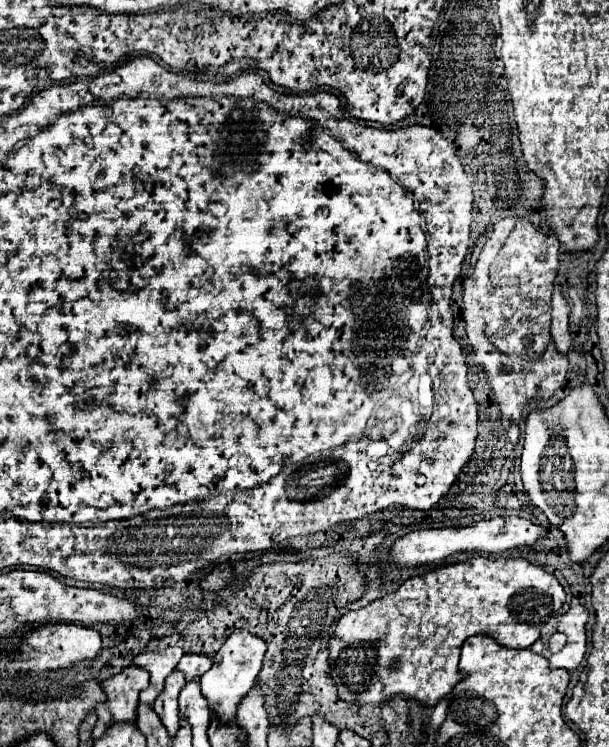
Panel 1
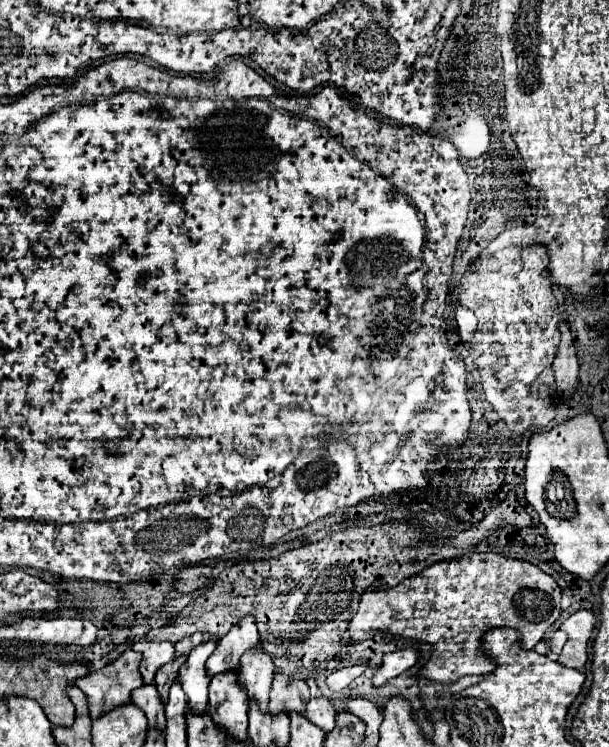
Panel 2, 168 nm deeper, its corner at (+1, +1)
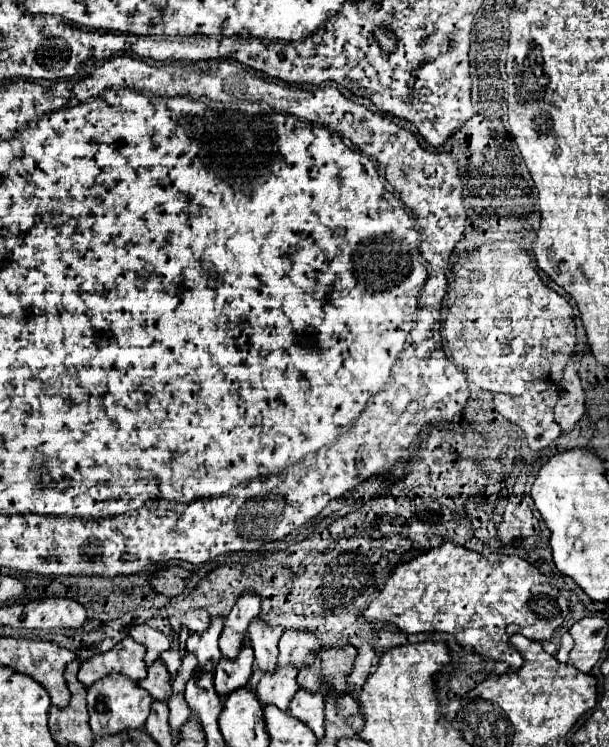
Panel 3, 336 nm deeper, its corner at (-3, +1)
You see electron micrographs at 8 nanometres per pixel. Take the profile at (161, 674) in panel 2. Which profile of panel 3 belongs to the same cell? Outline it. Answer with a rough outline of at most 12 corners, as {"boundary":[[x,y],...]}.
{"boundary":[[187,628],[173,640],[161,660],[165,662],[171,680],[177,676],[189,638]]}

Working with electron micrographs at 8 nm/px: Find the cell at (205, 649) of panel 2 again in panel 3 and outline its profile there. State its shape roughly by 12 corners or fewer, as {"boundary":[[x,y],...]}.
{"boundary":[[215,618],[203,634],[191,634],[187,652],[199,660],[199,668],[207,662],[219,664],[221,652],[217,638],[223,620]]}

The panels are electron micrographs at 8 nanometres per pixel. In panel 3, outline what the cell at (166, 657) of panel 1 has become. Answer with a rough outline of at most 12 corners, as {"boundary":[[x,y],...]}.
{"boundary":[[147,624],[133,626],[131,638],[147,648],[145,664],[151,666],[161,652],[171,648],[165,634]]}

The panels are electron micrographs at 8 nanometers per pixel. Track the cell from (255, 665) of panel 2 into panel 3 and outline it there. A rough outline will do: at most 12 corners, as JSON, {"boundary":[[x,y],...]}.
{"boundary":[[261,620],[249,626],[247,642],[261,672],[277,668],[281,626]]}

